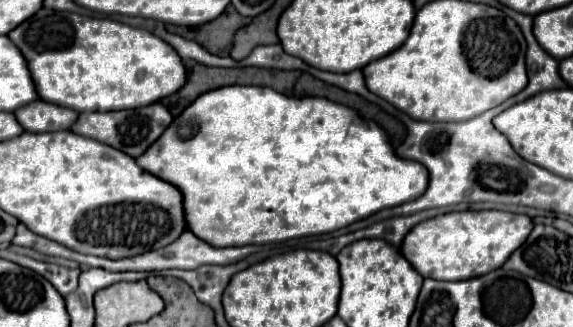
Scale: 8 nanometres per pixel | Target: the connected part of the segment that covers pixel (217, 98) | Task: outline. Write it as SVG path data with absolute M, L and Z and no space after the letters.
M224 86L224 88L216 88L216 90L210 90L202 96L198 96L170 124L170 128L166 128L166 132L142 156L138 156L138 162L144 170L174 184L184 194L188 230L192 230L198 238L202 238L214 246L268 244L268 242L284 242L284 240L300 238L300 236L334 232L338 228L350 226L352 222L364 220L384 208L400 206L404 202L412 202L412 200L420 198L420 194L426 192L426 184L428 184L428 170L420 162L398 158L390 140L388 140L388 134L374 120L366 120L356 110L336 104L336 102L330 102L326 98L316 98L316 96L290 98L290 96L284 96L272 88L262 88L262 86Z

